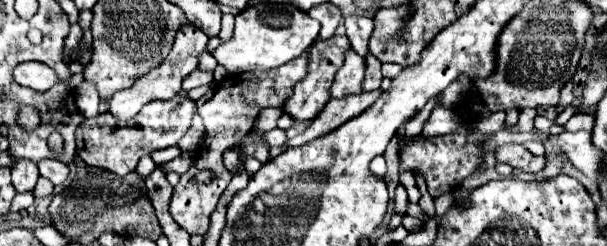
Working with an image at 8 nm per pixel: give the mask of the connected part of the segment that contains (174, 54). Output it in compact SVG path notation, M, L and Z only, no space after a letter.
M183 24L179 34L175 36L175 44L167 56L167 60L163 60L163 64L159 64L159 68L153 68L147 76L139 78L131 88L127 90L121 90L117 92L111 102L107 104L107 110L117 118L117 120L129 120L131 116L135 116L147 102L155 100L155 98L161 98L161 100L167 100L167 98L173 98L179 90L181 90L181 80L185 76L189 76L193 70L197 70L197 64L199 64L199 54L205 52L207 48L207 42L209 42L209 36L205 32L199 32L199 28L195 28L193 24Z

